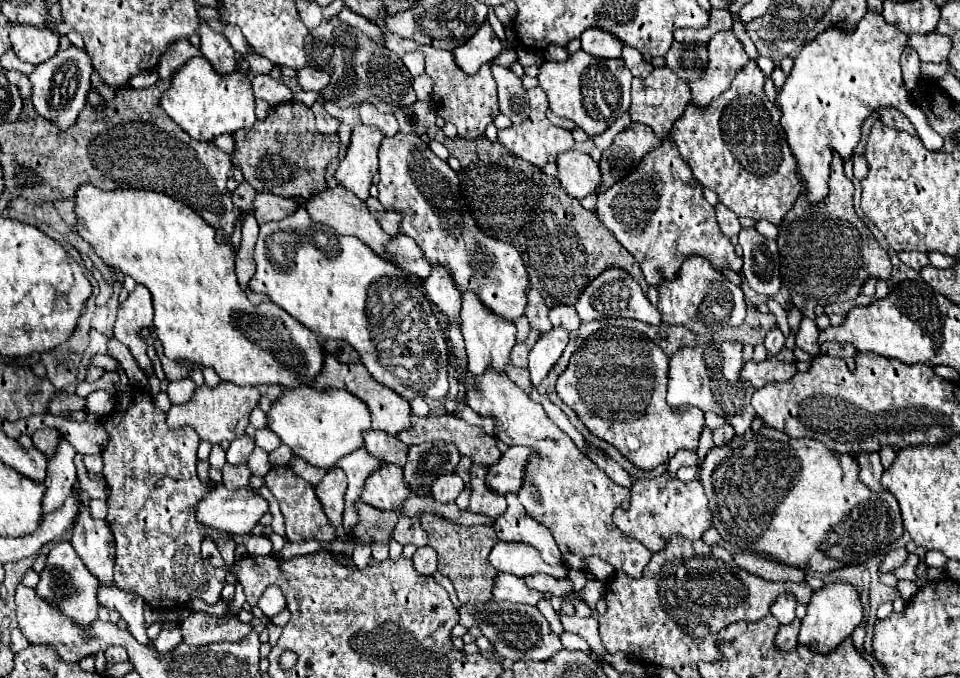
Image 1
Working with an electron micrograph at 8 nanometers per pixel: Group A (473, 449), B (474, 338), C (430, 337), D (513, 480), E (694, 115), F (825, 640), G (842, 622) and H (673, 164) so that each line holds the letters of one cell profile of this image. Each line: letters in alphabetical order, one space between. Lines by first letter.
A
B
C
D
E
F G
H

